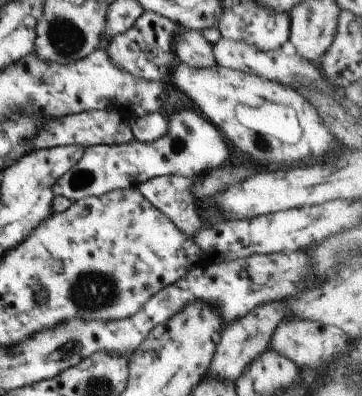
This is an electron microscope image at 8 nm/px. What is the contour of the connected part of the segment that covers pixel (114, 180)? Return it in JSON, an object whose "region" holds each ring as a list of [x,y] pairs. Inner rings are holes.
{"region":[[[195,109],[167,115],[167,135],[152,142],[131,140],[128,144],[97,144],[84,146],[81,159],[53,185],[55,196],[76,202],[87,197],[101,197],[109,191],[136,187],[159,176],[179,174],[183,177],[199,175],[205,169],[215,169],[227,159],[231,145],[211,121]]]}

